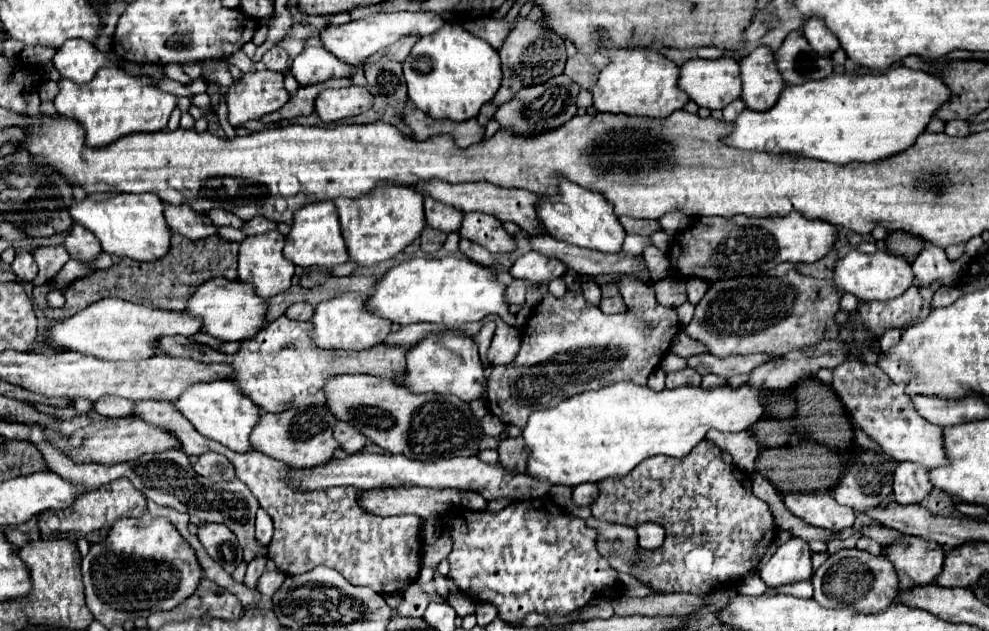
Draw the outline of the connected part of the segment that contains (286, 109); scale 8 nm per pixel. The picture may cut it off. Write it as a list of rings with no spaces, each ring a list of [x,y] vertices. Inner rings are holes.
[[[332,79],[326,83],[318,83],[318,85],[308,85],[308,87],[300,87],[290,99],[288,103],[272,115],[264,115],[260,121],[262,123],[272,123],[272,121],[280,121],[280,119],[292,119],[292,117],[300,117],[300,115],[310,115],[314,111],[314,99],[320,91],[324,91],[326,87],[348,87],[350,79]]]

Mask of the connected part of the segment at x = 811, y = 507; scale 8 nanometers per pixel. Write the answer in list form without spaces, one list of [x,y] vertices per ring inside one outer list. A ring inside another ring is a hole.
[[[786,493],[784,505],[814,527],[842,531],[854,525],[854,509],[838,505],[830,493]]]

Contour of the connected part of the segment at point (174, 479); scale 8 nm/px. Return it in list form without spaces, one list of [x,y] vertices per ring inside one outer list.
[[[40,441],[40,449],[44,449],[44,457],[48,457],[48,465],[52,465],[52,471],[74,485],[84,485],[94,489],[118,477],[126,477],[138,491],[142,491],[148,499],[152,499],[158,505],[166,505],[176,511],[194,515],[200,521],[226,523],[236,533],[240,547],[244,549],[246,561],[252,561],[252,557],[258,557],[258,555],[266,555],[266,547],[254,539],[254,517],[258,511],[258,501],[256,497],[252,497],[250,489],[238,479],[212,483],[196,475],[188,455],[182,449],[166,449],[160,453],[150,453],[134,461],[124,461],[116,465],[72,465],[68,457],[60,457],[60,453],[52,449],[52,445],[44,445],[44,441]]]

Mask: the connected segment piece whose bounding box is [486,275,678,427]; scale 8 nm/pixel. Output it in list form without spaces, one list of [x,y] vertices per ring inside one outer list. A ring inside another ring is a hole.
[[[620,275],[620,293],[628,307],[626,313],[606,315],[598,307],[586,303],[582,293],[566,293],[562,299],[548,295],[544,305],[538,305],[536,313],[522,327],[522,347],[510,365],[496,365],[488,377],[486,407],[504,425],[524,427],[532,411],[558,405],[570,395],[578,395],[590,389],[602,389],[618,381],[630,381],[634,385],[646,385],[652,371],[660,367],[662,357],[668,353],[668,337],[678,331],[676,309],[668,309],[656,301],[652,285],[632,281],[628,275]],[[646,325],[652,325],[650,335],[644,333]]]

